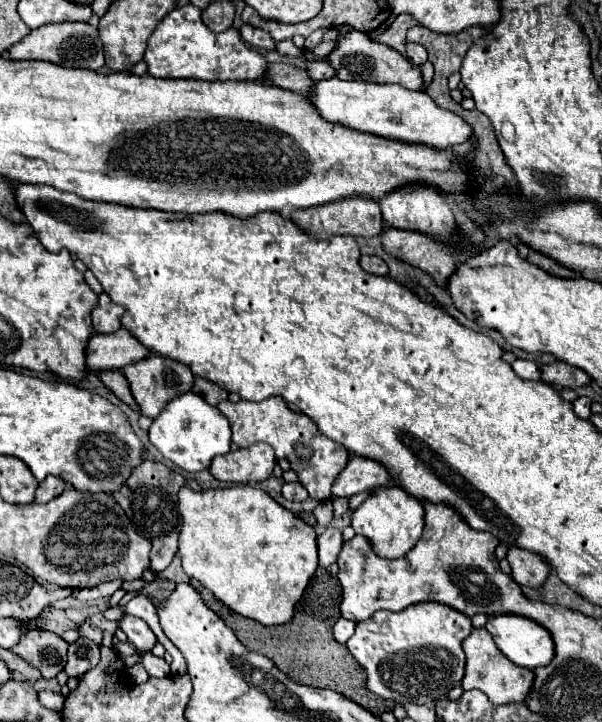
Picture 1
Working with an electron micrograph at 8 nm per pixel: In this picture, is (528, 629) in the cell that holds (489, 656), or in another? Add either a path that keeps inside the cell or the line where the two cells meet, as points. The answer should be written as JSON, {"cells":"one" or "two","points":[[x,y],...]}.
{"cells":"two","points":[[484,627],[490,633],[491,639],[494,639],[495,647],[498,647],[498,650],[506,658],[509,658],[515,665],[534,670]]}

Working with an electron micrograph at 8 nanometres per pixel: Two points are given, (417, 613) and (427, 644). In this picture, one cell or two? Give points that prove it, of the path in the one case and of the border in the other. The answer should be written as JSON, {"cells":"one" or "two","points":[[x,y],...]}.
{"cells":"one","points":[[424,628]]}

